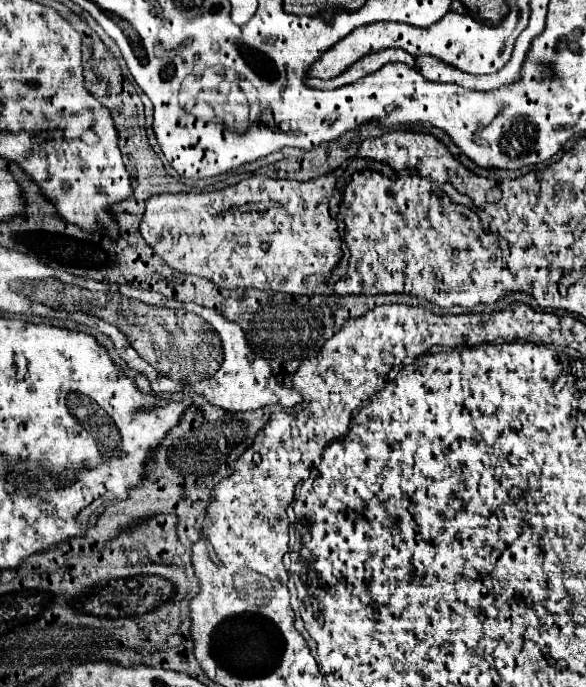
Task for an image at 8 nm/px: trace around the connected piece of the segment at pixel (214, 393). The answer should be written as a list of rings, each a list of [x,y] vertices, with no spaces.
[[[188,303],[188,309],[200,317],[204,317],[214,329],[218,329],[218,335],[222,339],[222,351],[224,351],[224,361],[220,365],[220,369],[202,379],[202,389],[198,391],[200,395],[206,395],[206,401],[224,409],[224,411],[232,411],[232,413],[240,413],[240,411],[254,411],[260,407],[268,407],[268,405],[280,405],[280,407],[294,407],[297,403],[302,402],[302,397],[292,389],[286,389],[284,385],[280,385],[268,365],[268,361],[260,363],[256,361],[256,357],[250,357],[250,347],[246,343],[246,337],[240,329],[240,325],[228,321],[226,317],[222,317],[218,311],[214,309],[206,309],[200,307],[196,303]]]

